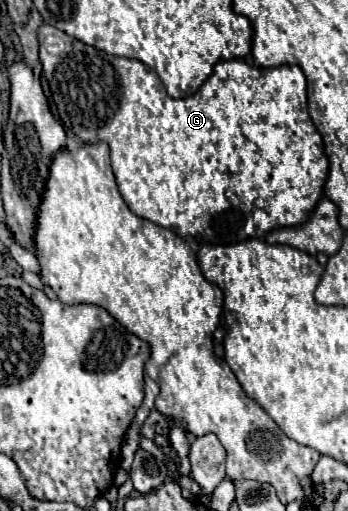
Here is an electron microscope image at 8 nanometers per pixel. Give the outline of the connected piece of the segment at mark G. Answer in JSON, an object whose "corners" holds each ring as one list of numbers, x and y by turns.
{"corners":[[43,25,39,29,39,59,43,65,43,75,49,83,51,97,57,105,59,119,67,129,71,129,83,143,99,143,105,141,111,147,111,161,113,161,113,173,117,177,119,191,129,205,129,209,141,217,147,219,155,225,167,227,175,231,177,235,193,237,201,243,209,245,233,245,241,243,253,237,263,237,269,231,275,231,279,227,291,227,291,225,301,225,307,221,309,213,315,209,317,201,321,199,321,185,327,177,327,167,329,161,323,151,323,141,321,135,317,133,317,127,313,125,309,113,307,113,307,83,305,75,297,65,283,65,283,67,273,67,273,69,263,69,263,67,253,67,245,59,229,59,221,61,215,65,213,75,201,85,201,89,191,95,189,99,173,99,167,95,161,79,153,69,149,69,145,63,137,59,125,59,125,57,115,57,105,51,99,51,91,45,85,45,67,33,55,29,53,25]]}

